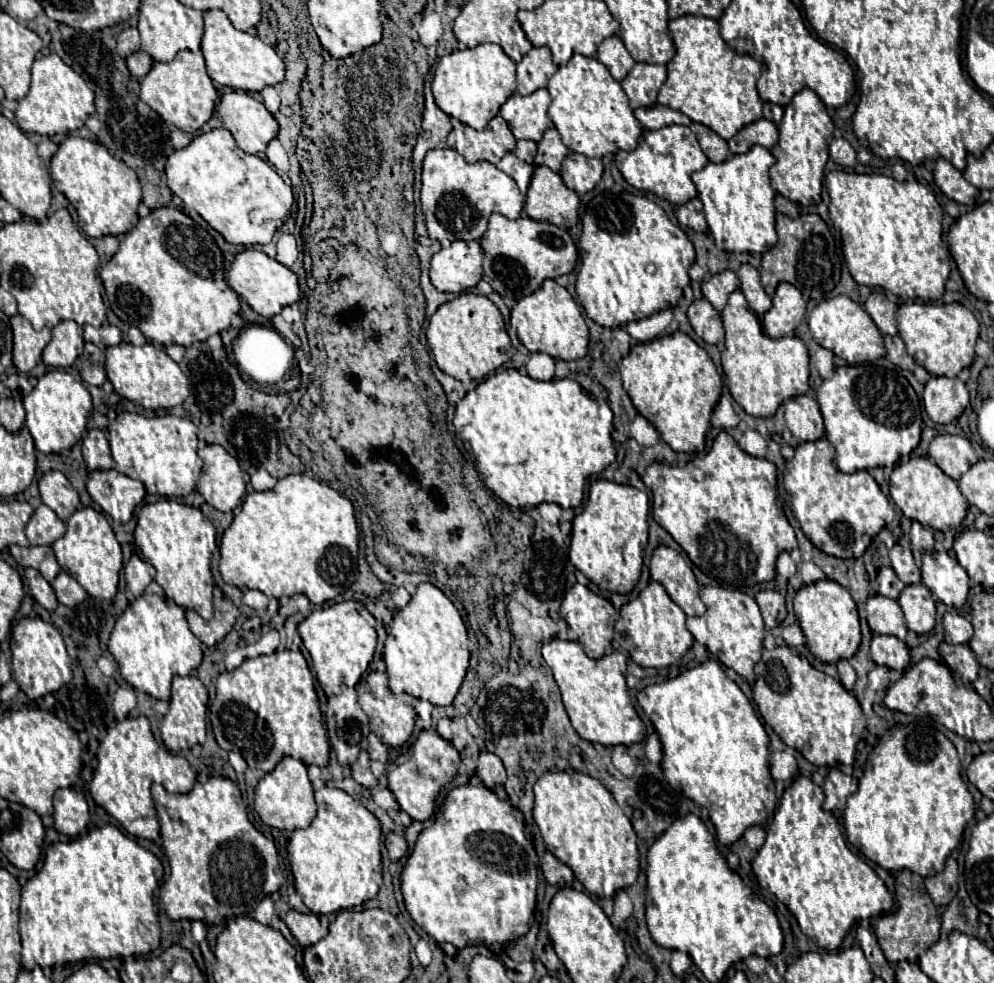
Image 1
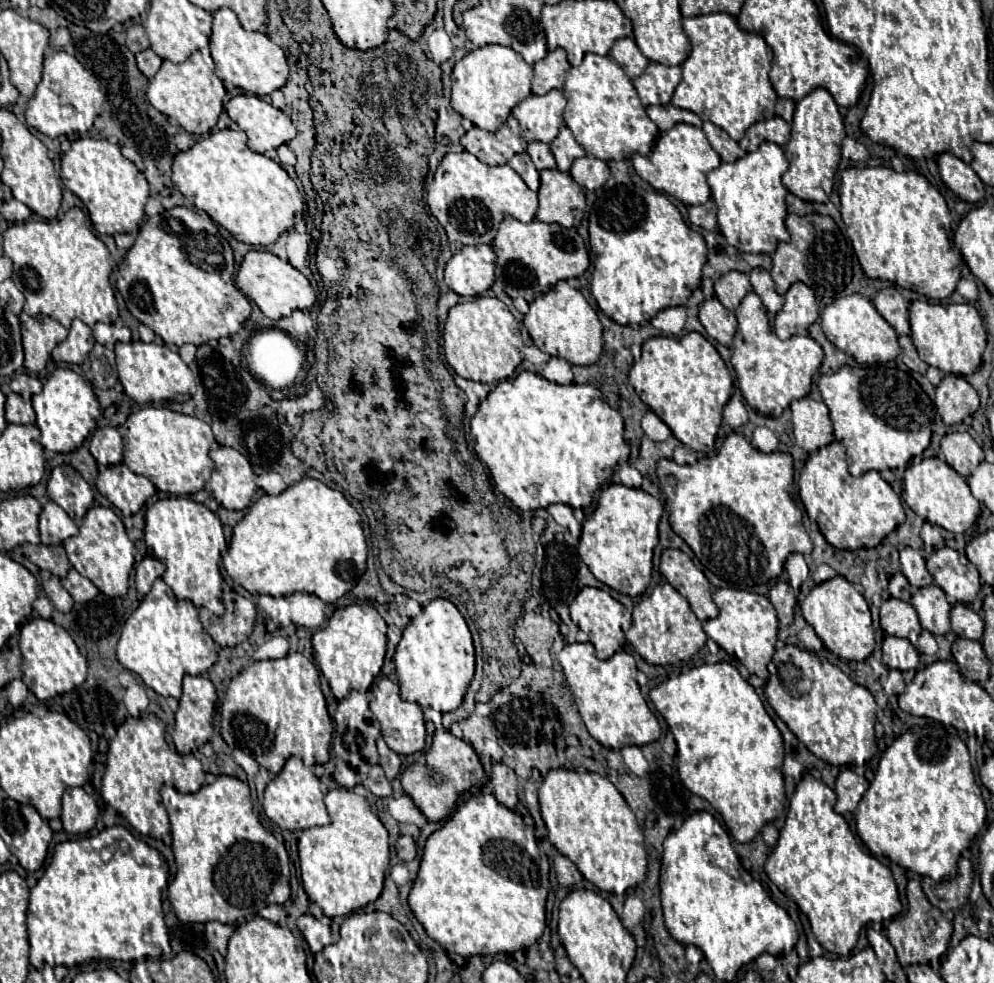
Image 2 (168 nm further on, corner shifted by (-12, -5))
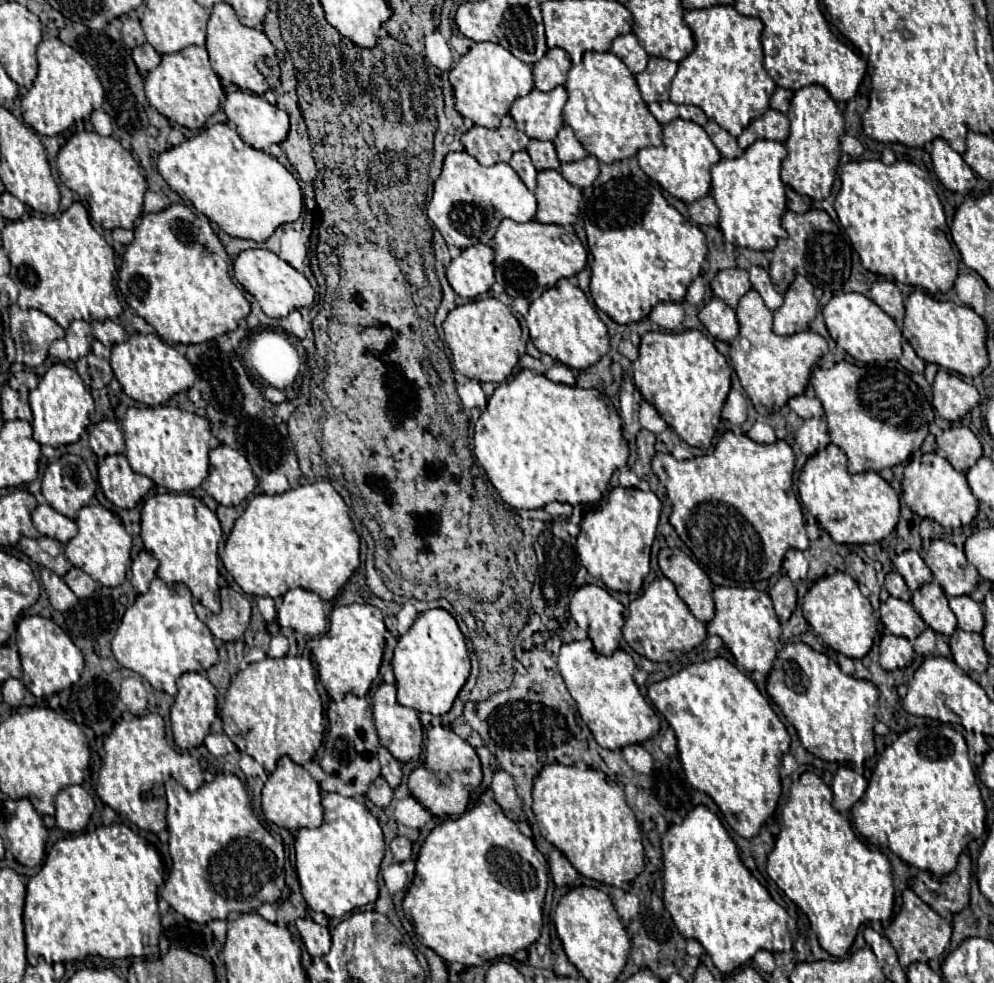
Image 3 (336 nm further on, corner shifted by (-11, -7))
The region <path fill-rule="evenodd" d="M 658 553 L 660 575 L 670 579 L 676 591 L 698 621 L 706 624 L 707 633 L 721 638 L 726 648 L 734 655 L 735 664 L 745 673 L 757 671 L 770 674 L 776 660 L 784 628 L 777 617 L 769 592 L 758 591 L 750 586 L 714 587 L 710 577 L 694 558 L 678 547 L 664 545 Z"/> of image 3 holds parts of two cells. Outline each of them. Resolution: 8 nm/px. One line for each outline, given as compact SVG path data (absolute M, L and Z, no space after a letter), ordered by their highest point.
M664 545L658 553L660 575L670 579L676 591L698 621L707 624L714 618L713 583L702 566L678 547Z
M750 586L714 587L713 599L715 615L706 624L707 633L721 638L726 648L734 655L735 664L745 673L757 671L763 675L770 674L776 660L781 635L784 628L777 617L769 592L758 591Z

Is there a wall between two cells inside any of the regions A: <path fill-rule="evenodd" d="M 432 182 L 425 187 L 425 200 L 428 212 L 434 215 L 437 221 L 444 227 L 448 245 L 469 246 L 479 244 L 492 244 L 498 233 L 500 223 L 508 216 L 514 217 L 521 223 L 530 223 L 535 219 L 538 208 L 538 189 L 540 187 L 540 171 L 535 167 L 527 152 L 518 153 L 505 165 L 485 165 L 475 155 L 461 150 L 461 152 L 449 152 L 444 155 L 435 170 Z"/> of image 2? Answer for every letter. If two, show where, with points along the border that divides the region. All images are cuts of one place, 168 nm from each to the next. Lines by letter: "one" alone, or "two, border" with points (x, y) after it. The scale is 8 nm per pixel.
A: two, border (508, 163), (518, 176), (532, 190), (537, 192)

